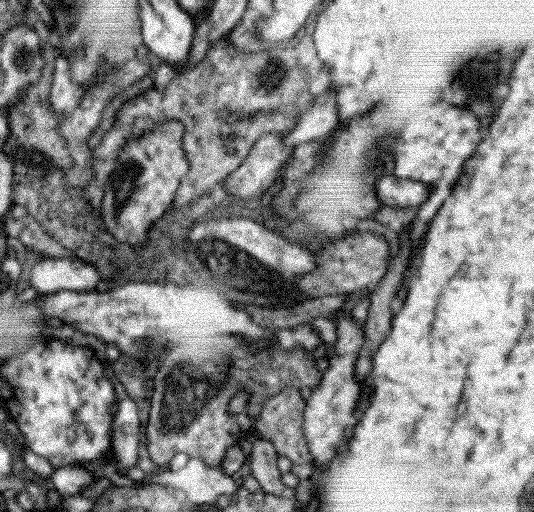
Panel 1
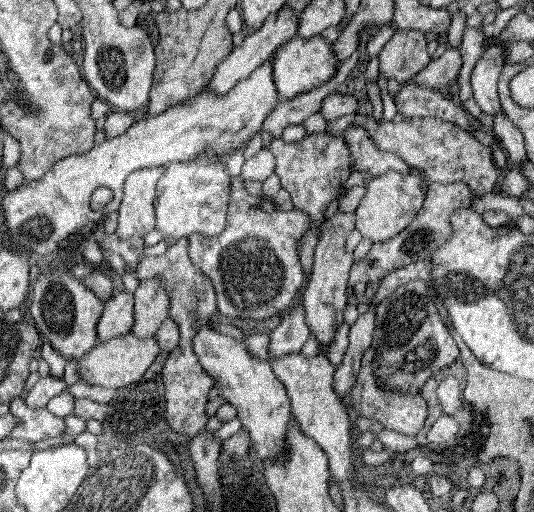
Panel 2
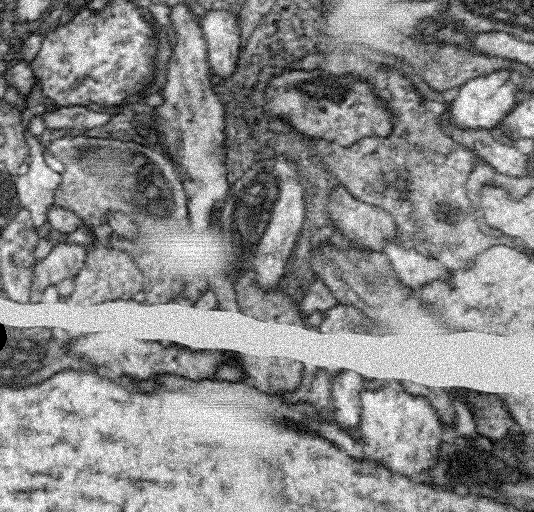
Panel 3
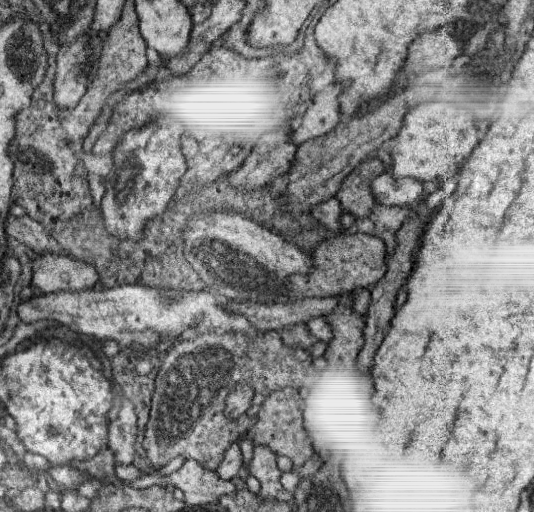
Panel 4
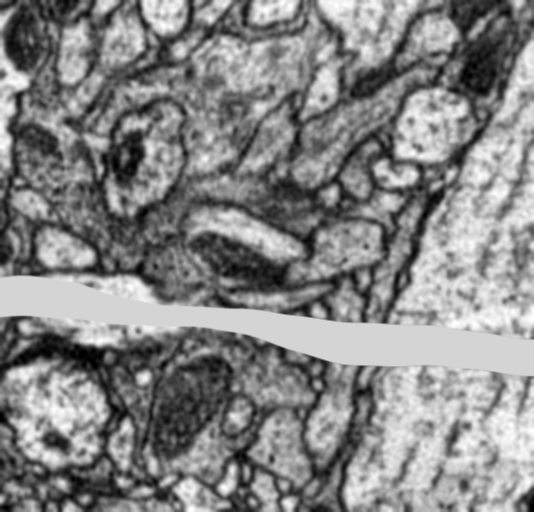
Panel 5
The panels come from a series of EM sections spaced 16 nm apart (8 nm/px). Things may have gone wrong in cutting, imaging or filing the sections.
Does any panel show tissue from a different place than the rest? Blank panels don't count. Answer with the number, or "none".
2

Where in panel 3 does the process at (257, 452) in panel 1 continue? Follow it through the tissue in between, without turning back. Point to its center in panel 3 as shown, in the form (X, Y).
(66, 259)

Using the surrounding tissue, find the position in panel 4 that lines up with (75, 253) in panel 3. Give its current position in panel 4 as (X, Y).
(259, 452)

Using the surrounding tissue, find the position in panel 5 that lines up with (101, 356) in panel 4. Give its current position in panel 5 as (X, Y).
(100, 367)

